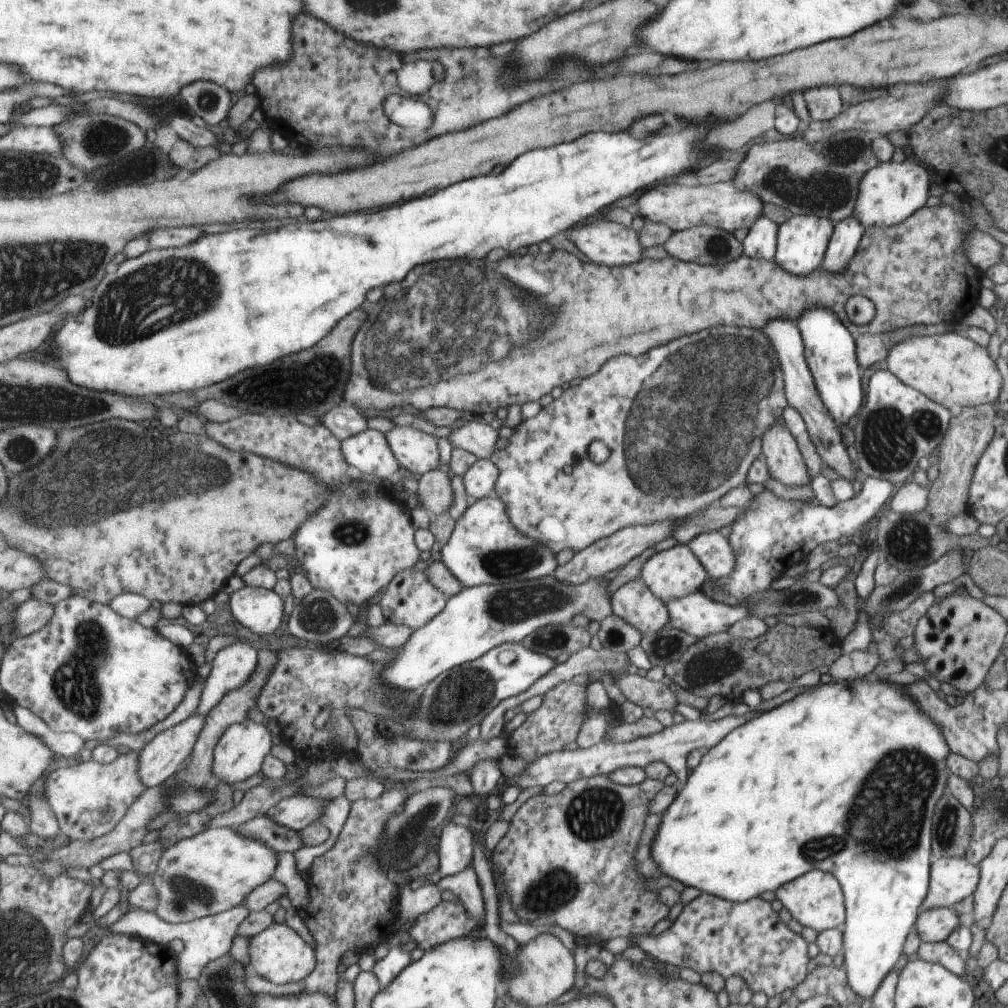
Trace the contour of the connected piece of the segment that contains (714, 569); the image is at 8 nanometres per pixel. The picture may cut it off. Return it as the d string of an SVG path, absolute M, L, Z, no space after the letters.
M719 531L701 532L688 540L687 545L699 558L700 563L707 570L707 578L711 580L729 576L736 567L736 554Z

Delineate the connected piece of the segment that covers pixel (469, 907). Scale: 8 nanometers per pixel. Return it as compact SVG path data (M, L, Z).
M471 864L463 872L441 878L436 885L441 891L449 890L454 893L469 916L473 916L477 920L477 924L481 924L481 920L485 916L483 899L481 898L481 890L477 884L477 878Z

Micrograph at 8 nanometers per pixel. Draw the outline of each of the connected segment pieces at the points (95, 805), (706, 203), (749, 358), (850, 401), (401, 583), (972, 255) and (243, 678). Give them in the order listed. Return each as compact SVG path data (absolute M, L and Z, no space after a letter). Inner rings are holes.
M139 753L121 754L111 763L89 759L55 769L45 782L45 798L57 816L59 831L73 841L92 841L109 834L125 818L129 808L149 790L141 776Z
M731 181L699 186L657 184L657 188L647 190L639 198L637 204L639 204L637 216L653 224L664 224L672 231L682 231L697 225L707 225L731 233L735 228L748 229L761 215L759 203L753 194L733 188Z
M733 324L725 328L709 328L709 332L701 330L697 334L671 340L669 344L661 348L653 348L653 352L645 352L645 356L637 356L637 358L617 356L617 360L605 362L605 368L601 368L601 372L587 376L577 386L570 386L562 390L559 398L540 407L535 416L527 420L520 420L519 424L513 428L513 434L509 436L507 446L503 450L495 450L488 458L498 470L493 492L506 505L509 521L520 530L521 534L531 540L540 541L545 548L552 549L555 555L563 548L570 548L575 553L591 546L595 540L612 535L613 532L625 527L655 524L665 522L665 520L677 520L679 517L693 516L693 513L702 511L709 505L717 505L721 496L729 496L729 492L733 492L735 486L745 485L753 462L761 460L764 448L763 432L767 432L767 428L771 428L775 420L782 416L783 408L787 404L784 396L785 376L784 372L781 372L781 362L777 360L776 349L772 342L768 337L763 336L761 328L741 328L737 332L735 330L737 328ZM593 440L603 440L609 448L609 458L603 464L593 464L587 458L587 446ZM633 456L641 460L641 476L637 476L637 468L633 468Z
M815 306L805 308L804 314L796 322L796 327L803 338L804 359L811 370L821 404L825 406L835 424L847 424L847 420L859 412L864 404L858 360L853 358L856 346L853 346L850 326L828 308Z
M411 568L398 572L393 577L388 587L385 588L385 592L378 597L377 603L387 623L407 626L414 631L427 624L445 606L446 598L441 591L427 582L427 576L423 570Z
M978 229L969 232L969 238L965 240L965 252L968 253L969 261L981 272L990 266L1003 263L1003 246L989 234Z
M238 642L221 649L211 662L212 669L197 713L208 714L229 692L243 688L253 678L259 663L260 651L248 642Z

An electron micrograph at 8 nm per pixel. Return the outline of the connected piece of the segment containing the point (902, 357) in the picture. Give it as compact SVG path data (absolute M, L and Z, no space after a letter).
M953 332L933 336L911 335L887 352L882 367L945 408L971 408L993 402L1001 386L1001 376L981 345Z

